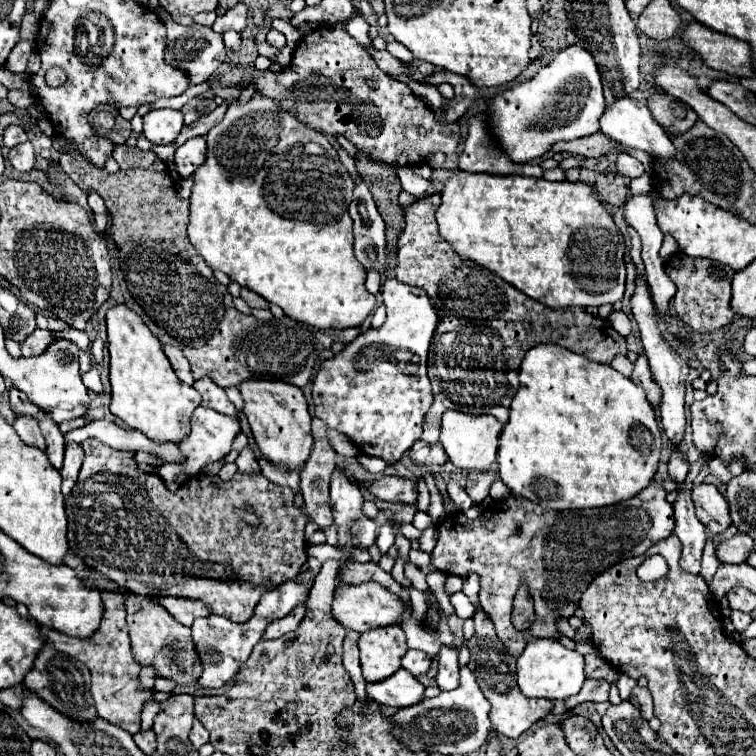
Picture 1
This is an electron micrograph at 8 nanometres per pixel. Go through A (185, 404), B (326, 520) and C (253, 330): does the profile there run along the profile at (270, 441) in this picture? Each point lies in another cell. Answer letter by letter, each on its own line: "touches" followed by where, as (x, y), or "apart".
A: apart
B: touches (312, 443)
C: touches (271, 380)

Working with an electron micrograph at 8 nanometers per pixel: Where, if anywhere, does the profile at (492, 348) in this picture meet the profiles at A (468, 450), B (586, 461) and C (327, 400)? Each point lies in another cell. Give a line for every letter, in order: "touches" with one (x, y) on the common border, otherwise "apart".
A: touches (466, 412)
B: touches (556, 345)
C: touches (429, 345)

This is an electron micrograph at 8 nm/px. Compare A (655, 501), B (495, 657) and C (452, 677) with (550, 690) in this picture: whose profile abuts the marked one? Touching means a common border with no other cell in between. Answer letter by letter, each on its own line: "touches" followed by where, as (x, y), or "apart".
A: touches (536, 639)
B: touches (522, 692)
C: apart

